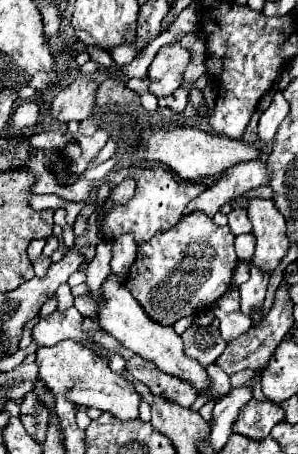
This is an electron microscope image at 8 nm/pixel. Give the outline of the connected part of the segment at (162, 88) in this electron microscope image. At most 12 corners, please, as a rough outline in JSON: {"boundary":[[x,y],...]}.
{"boundary":[[161,47],[149,67],[159,99],[181,87],[191,51]]}

